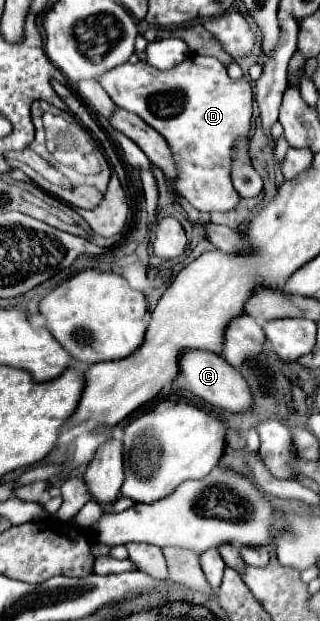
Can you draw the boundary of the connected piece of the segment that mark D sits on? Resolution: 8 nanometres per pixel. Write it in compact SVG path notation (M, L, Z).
M194 55L168 71L156 71L144 61L138 61L136 65L124 63L104 73L100 83L116 105L142 117L168 141L180 169L176 187L198 211L212 213L236 209L240 195L232 185L232 151L238 139L248 139L252 119L252 87L246 79L232 81L226 75L226 67L216 57Z

